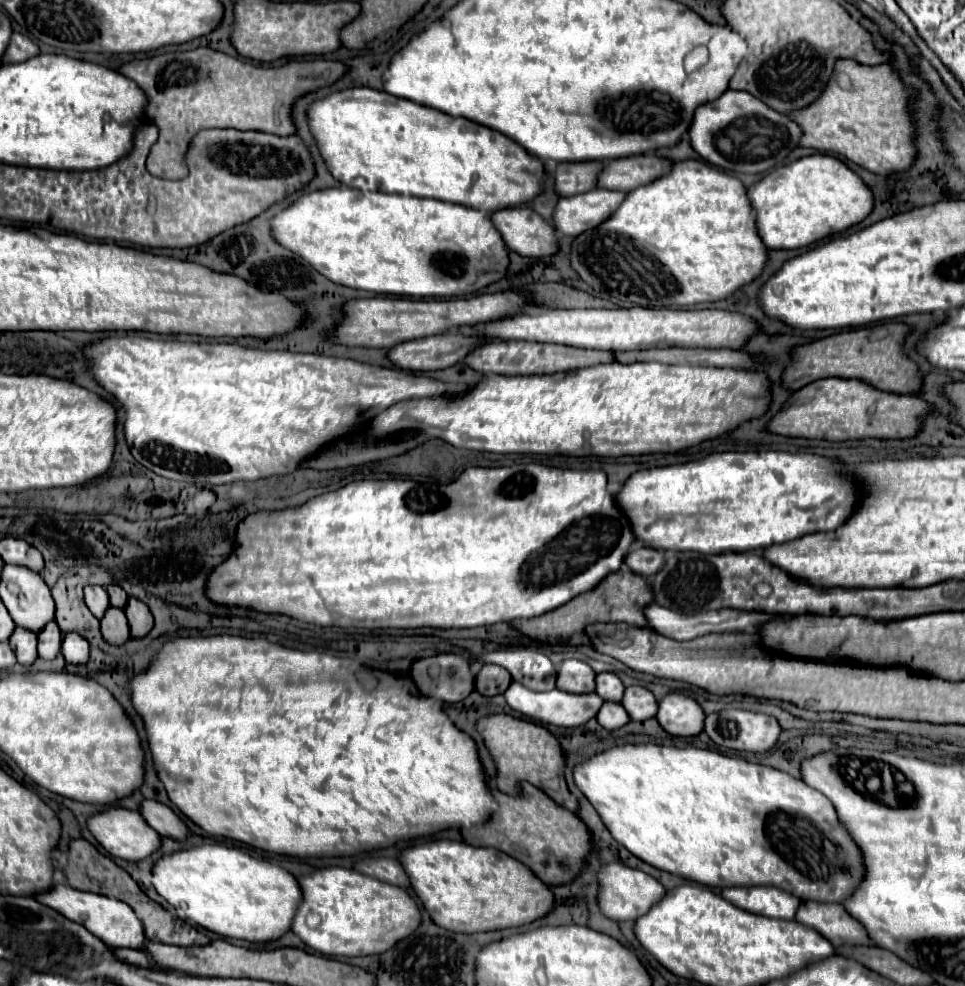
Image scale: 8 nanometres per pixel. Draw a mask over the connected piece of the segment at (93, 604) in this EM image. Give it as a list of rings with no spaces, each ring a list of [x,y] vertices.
[[[87,585],[83,589],[85,593],[85,605],[91,609],[91,613],[95,617],[101,617],[105,613],[105,609],[109,607],[109,597],[107,597],[107,591],[99,585]]]

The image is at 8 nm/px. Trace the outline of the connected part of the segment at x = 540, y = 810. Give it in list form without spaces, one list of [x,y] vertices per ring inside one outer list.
[[[529,783],[519,785],[519,795],[505,795],[497,789],[491,789],[491,795],[497,801],[497,809],[487,823],[461,827],[463,841],[471,845],[493,847],[515,857],[517,861],[527,865],[535,873],[535,877],[549,885],[563,885],[573,881],[573,877],[577,877],[583,867],[583,857],[591,849],[591,835],[587,827],[575,813],[561,809],[537,787]]]

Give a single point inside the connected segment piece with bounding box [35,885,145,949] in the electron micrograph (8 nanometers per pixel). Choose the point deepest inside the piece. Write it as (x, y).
(111, 920)

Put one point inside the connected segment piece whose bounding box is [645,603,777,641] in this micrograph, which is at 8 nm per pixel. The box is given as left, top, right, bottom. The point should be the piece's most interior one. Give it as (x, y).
(678, 626)

